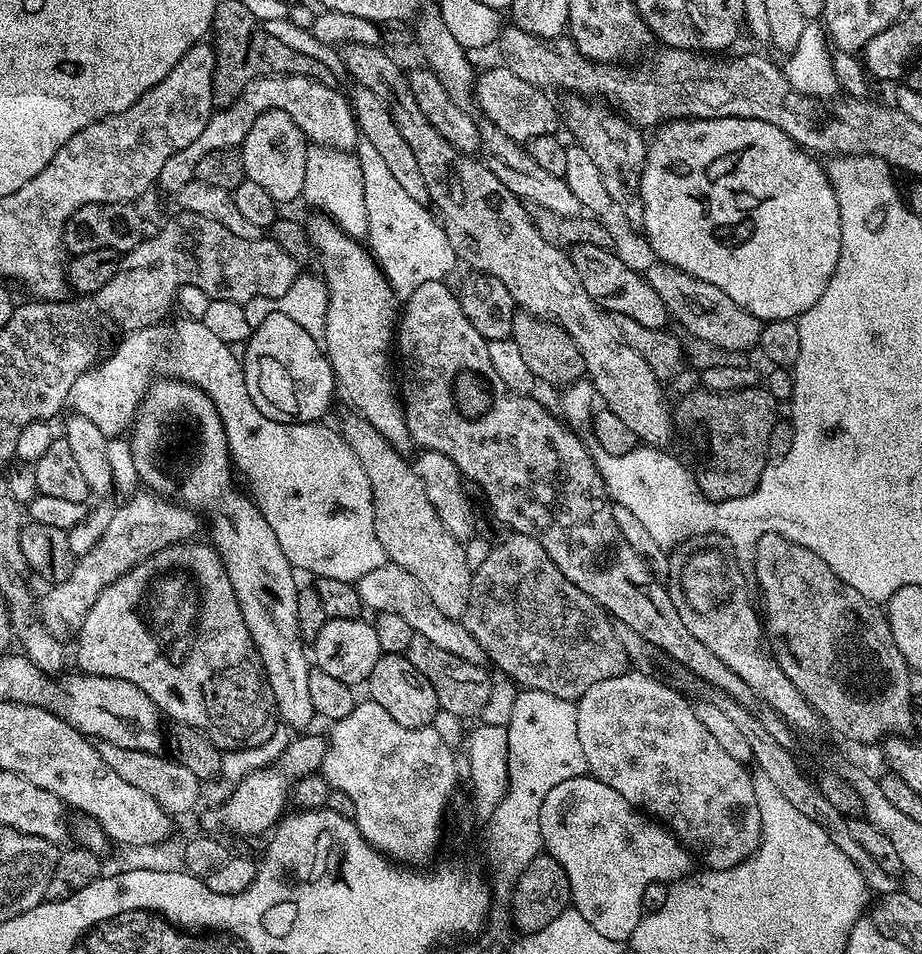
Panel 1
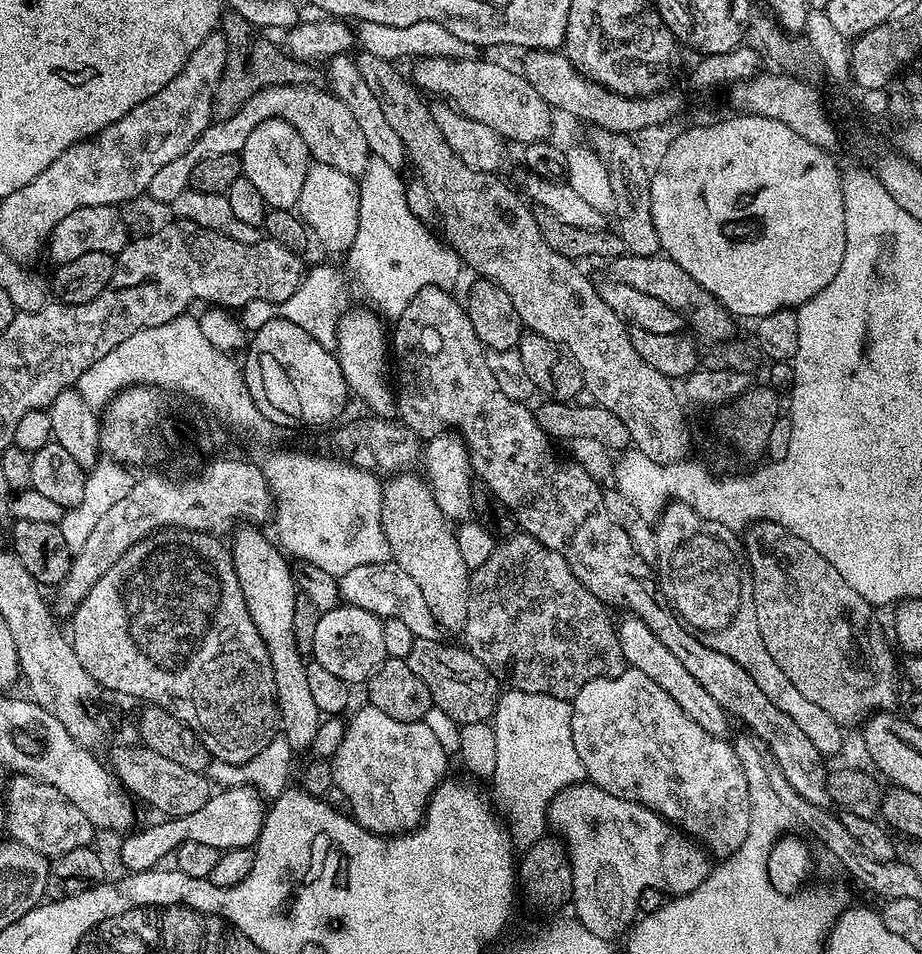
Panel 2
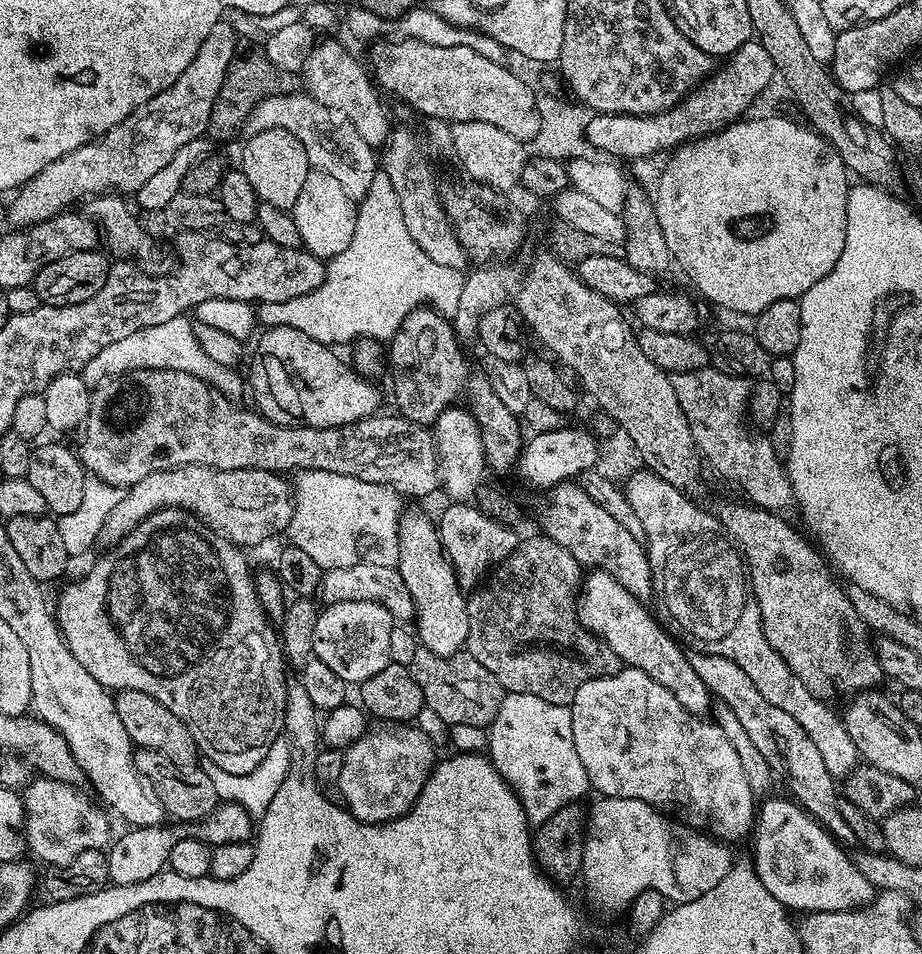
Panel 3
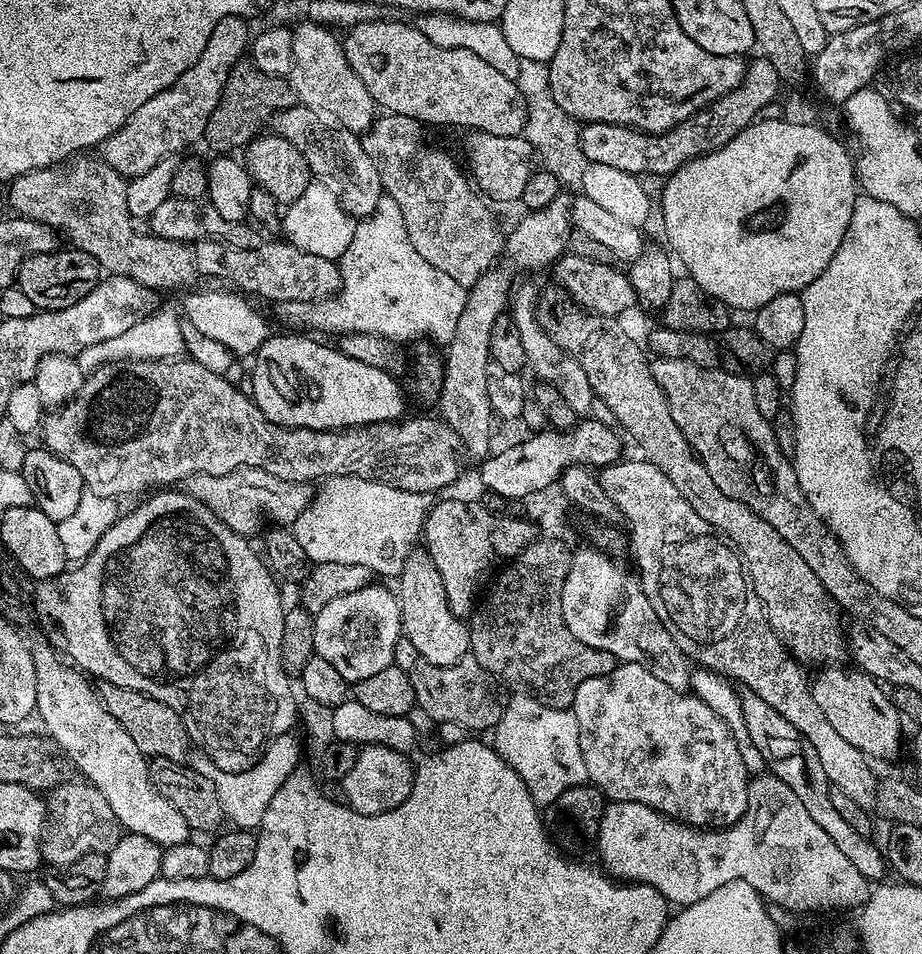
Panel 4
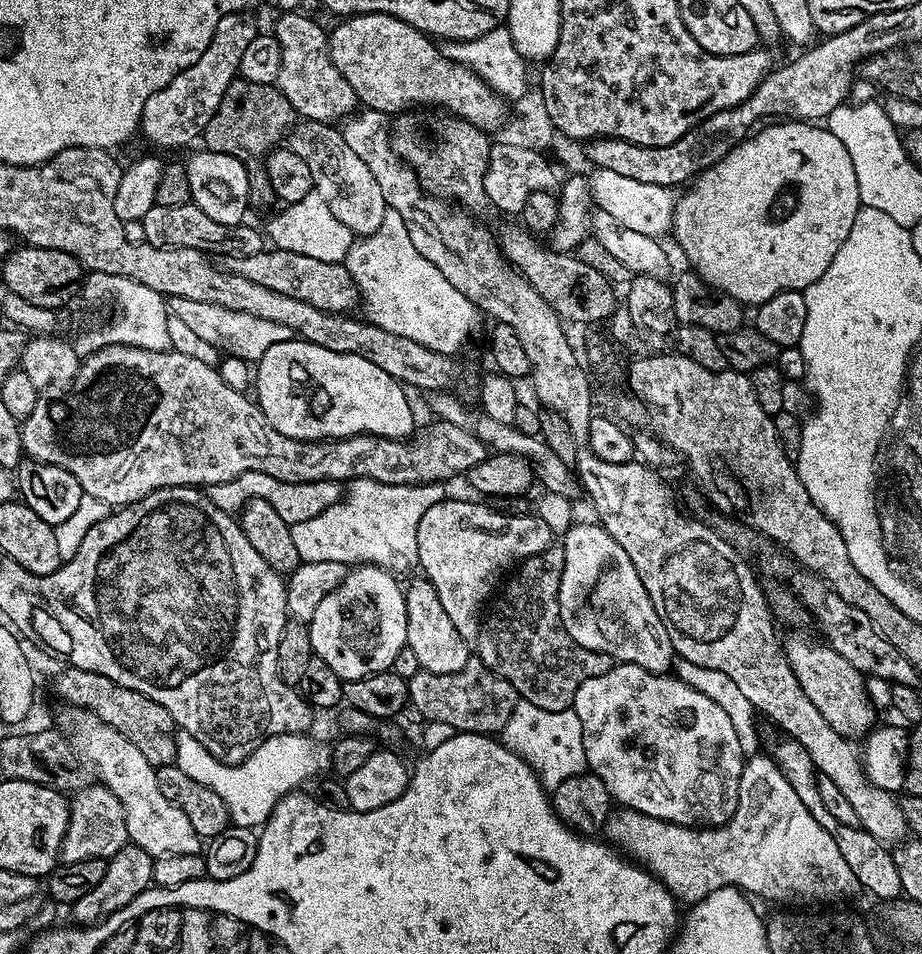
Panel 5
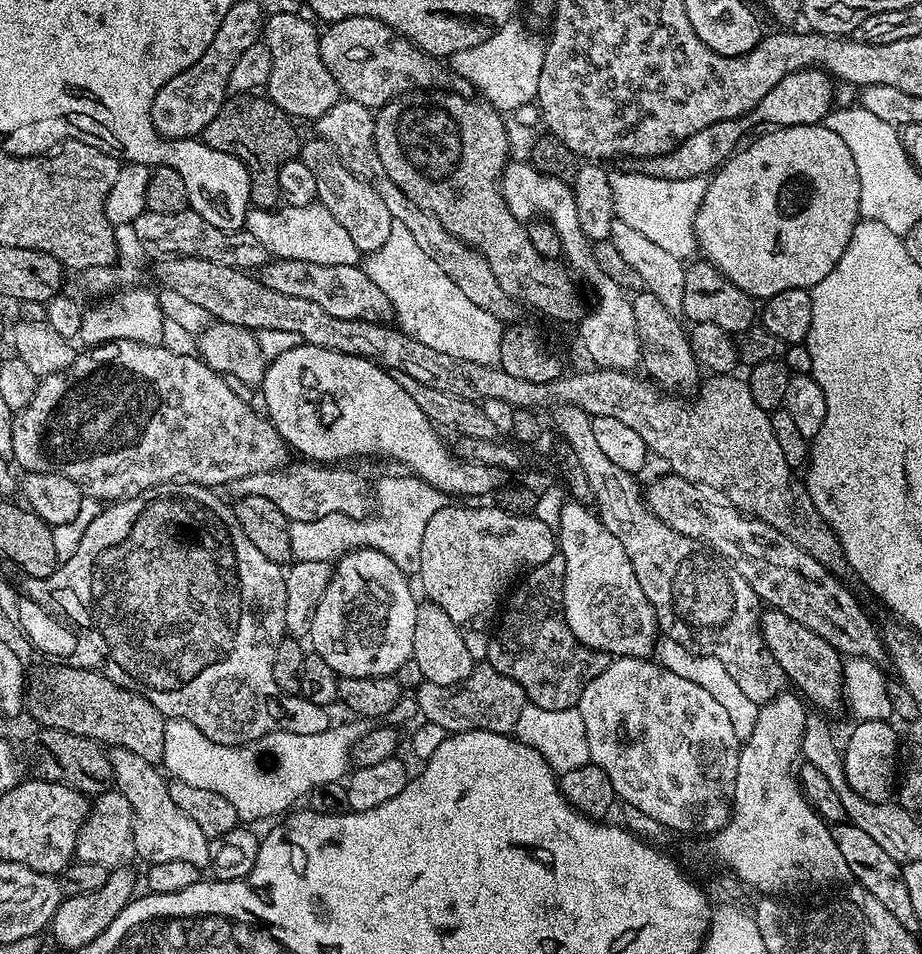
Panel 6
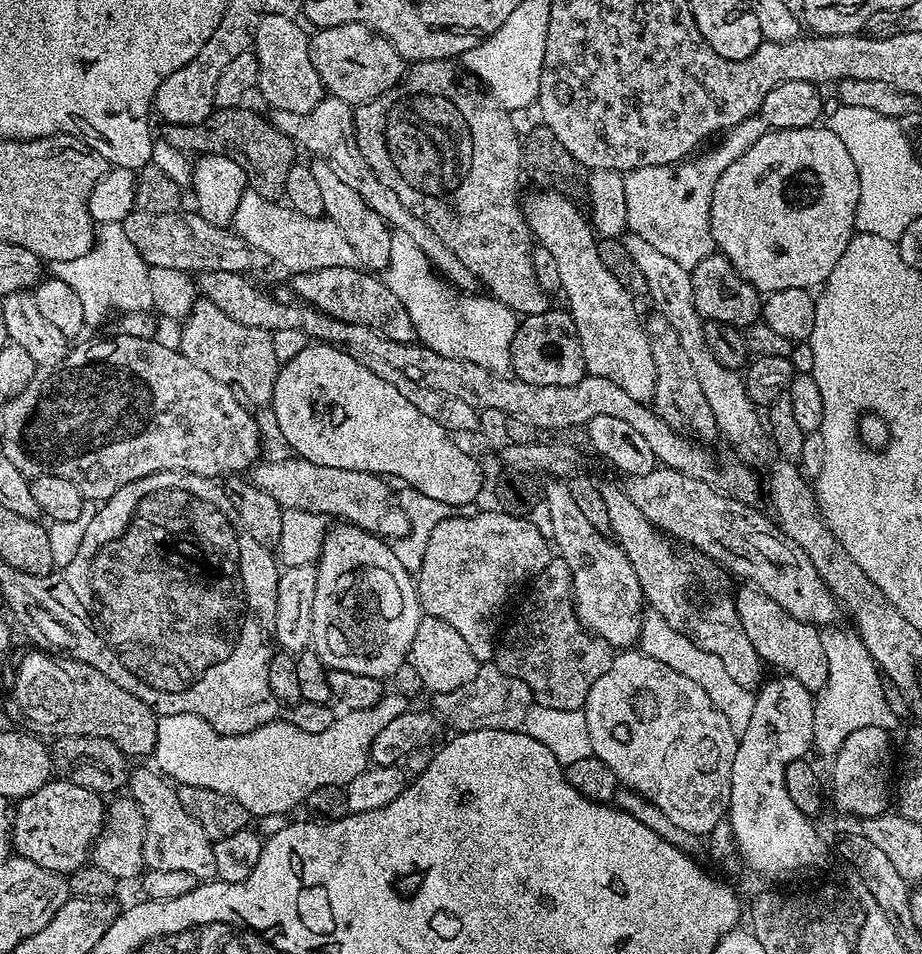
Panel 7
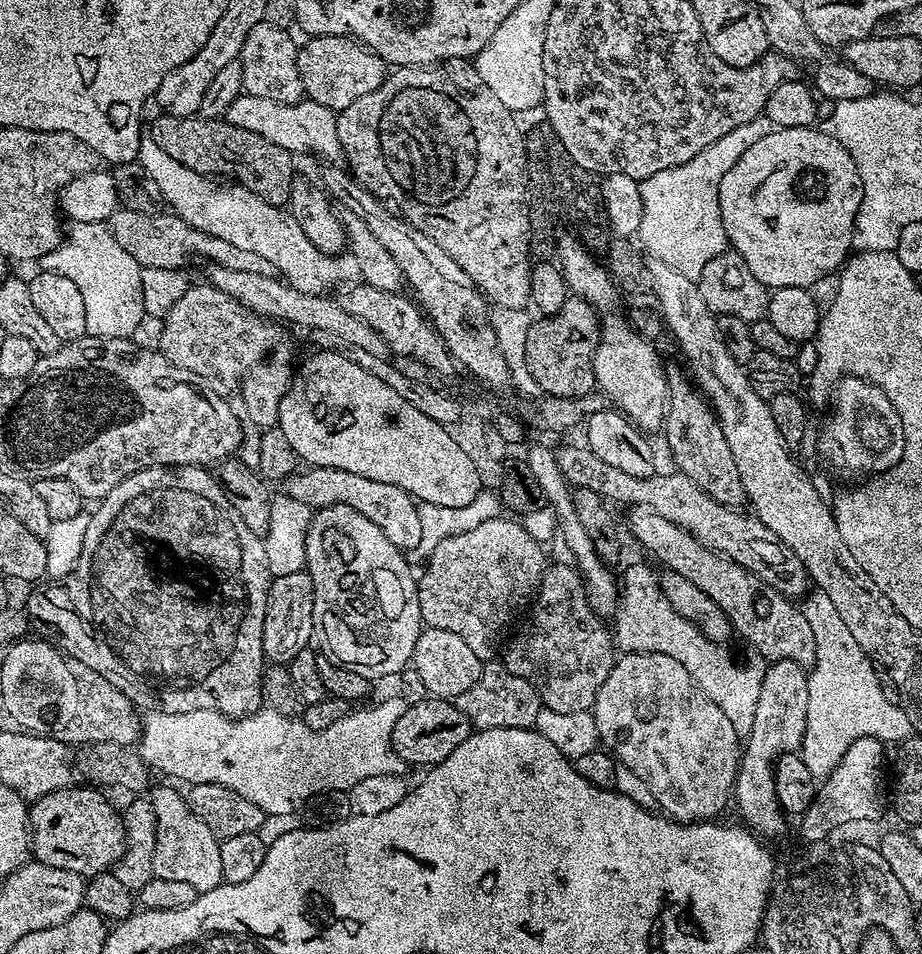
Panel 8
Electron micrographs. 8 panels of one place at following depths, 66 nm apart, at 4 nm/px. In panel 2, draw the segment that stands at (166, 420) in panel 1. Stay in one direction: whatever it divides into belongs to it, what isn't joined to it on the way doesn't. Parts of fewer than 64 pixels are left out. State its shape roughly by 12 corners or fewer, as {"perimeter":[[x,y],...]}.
{"perimeter":[[256,526],[230,540],[242,596],[270,650],[279,731],[308,750],[322,714],[294,642],[289,557]]}

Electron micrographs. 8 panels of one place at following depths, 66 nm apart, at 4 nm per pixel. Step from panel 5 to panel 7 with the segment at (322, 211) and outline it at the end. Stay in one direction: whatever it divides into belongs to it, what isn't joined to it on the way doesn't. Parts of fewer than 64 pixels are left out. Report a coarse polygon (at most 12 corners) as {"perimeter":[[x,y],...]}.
{"perimeter":[[245,192],[234,231],[292,274],[355,268],[333,220]]}

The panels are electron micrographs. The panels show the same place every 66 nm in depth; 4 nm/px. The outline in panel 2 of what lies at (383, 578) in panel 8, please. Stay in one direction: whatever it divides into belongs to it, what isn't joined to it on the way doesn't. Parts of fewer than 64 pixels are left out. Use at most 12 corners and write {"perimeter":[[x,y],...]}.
{"perimeter":[[321,612],[311,655],[350,686],[387,657],[381,617]]}

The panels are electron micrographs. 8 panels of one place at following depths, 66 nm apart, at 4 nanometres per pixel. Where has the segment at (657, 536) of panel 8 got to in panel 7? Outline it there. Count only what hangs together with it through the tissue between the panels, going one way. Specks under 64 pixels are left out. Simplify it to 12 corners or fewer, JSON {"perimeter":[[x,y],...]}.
{"perimeter":[[751,586],[736,609],[765,665],[816,694],[828,681],[821,629]]}

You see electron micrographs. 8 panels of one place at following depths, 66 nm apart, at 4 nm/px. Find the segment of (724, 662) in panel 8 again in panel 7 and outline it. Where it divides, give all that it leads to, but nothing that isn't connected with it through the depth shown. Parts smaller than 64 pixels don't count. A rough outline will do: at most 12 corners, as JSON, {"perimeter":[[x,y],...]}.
{"perimeter":[[645,615],[638,648],[710,694],[738,734],[750,726],[753,689],[722,658]]}

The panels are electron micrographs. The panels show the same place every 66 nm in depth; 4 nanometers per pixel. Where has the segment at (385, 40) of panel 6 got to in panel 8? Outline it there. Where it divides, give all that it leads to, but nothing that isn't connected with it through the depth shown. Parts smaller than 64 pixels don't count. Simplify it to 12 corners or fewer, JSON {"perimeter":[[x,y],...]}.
{"perimeter":[[351,36],[296,53],[303,95],[339,110],[378,90],[381,56]]}

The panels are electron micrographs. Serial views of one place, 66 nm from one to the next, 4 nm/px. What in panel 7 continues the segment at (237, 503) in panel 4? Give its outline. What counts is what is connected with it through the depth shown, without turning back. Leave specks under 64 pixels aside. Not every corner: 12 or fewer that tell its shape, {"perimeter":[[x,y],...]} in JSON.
{"perimeter":[[299,458],[260,462],[252,484],[283,509],[381,538],[406,510],[374,472]]}

